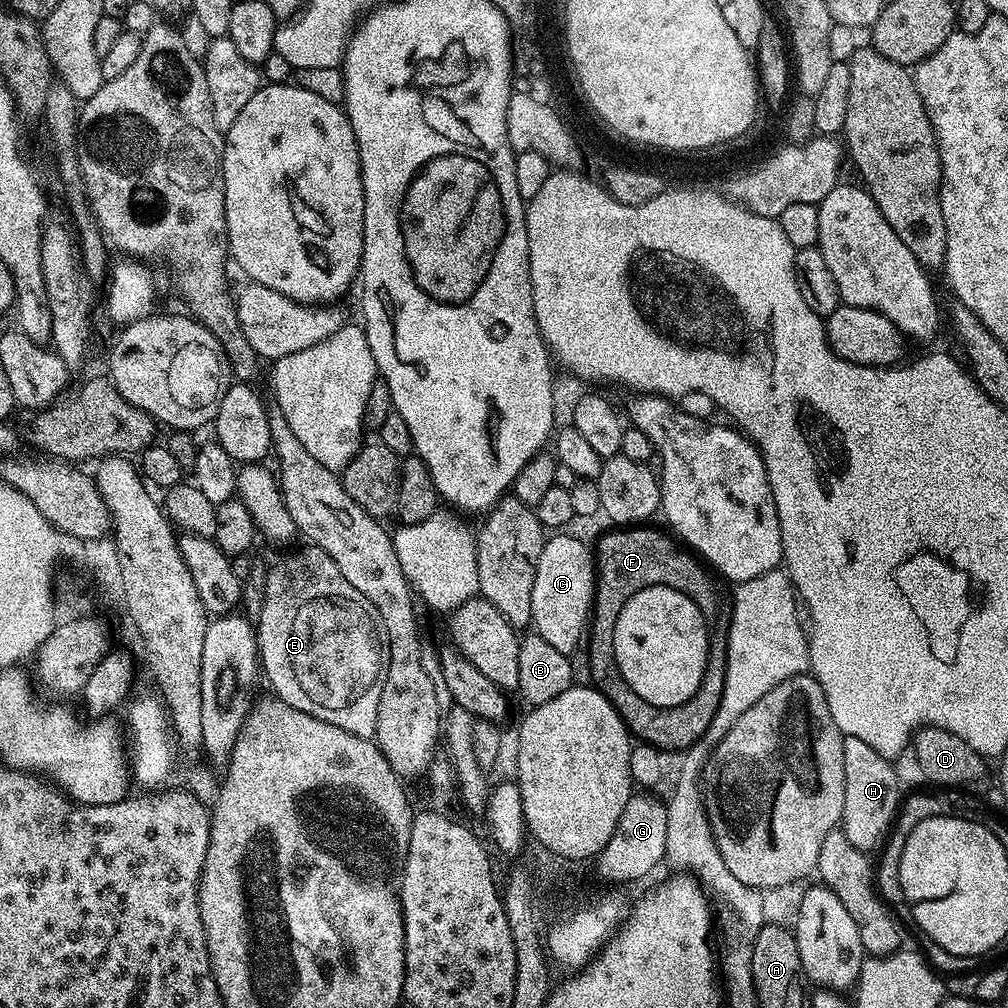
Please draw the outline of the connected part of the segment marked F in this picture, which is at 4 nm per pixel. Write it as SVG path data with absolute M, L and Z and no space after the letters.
M630 526L627 528L620 528L617 530L612 530L616 532L610 532L604 535L598 542L598 546L595 545L594 548L594 563L596 566L596 590L593 596L593 609L590 613L589 627L588 627L588 644L587 644L587 658L590 663L590 672L616 672L616 676L621 674L618 670L617 658L614 654L614 626L617 625L618 614L621 613L622 606L627 602L627 600L638 592L638 590L649 588L654 585L666 585L670 586L671 589L678 590L679 593L686 594L692 602L696 604L696 567L700 564L699 559L690 553L687 549L684 549L671 535L666 536L664 533L648 528L652 526Z

